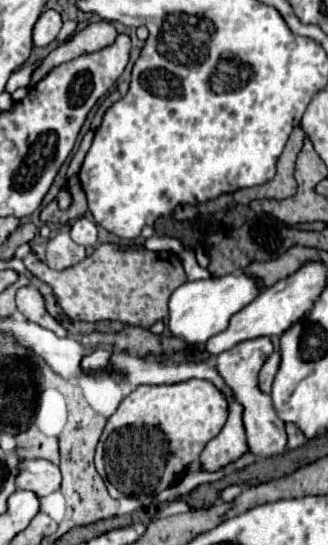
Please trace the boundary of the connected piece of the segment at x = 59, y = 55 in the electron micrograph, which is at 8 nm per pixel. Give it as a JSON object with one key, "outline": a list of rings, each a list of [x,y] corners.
{"outline":[[[101,20],[101,22],[95,22],[95,24],[89,24],[85,30],[73,34],[67,42],[63,42],[59,48],[55,48],[43,62],[41,66],[33,72],[33,78],[31,78],[31,84],[29,88],[33,88],[37,82],[41,82],[41,78],[45,78],[45,74],[49,74],[49,70],[53,70],[55,66],[63,64],[63,62],[69,62],[69,60],[75,60],[83,54],[91,54],[91,52],[97,52],[105,46],[111,46],[117,38],[117,30],[111,22],[107,20]]]}

